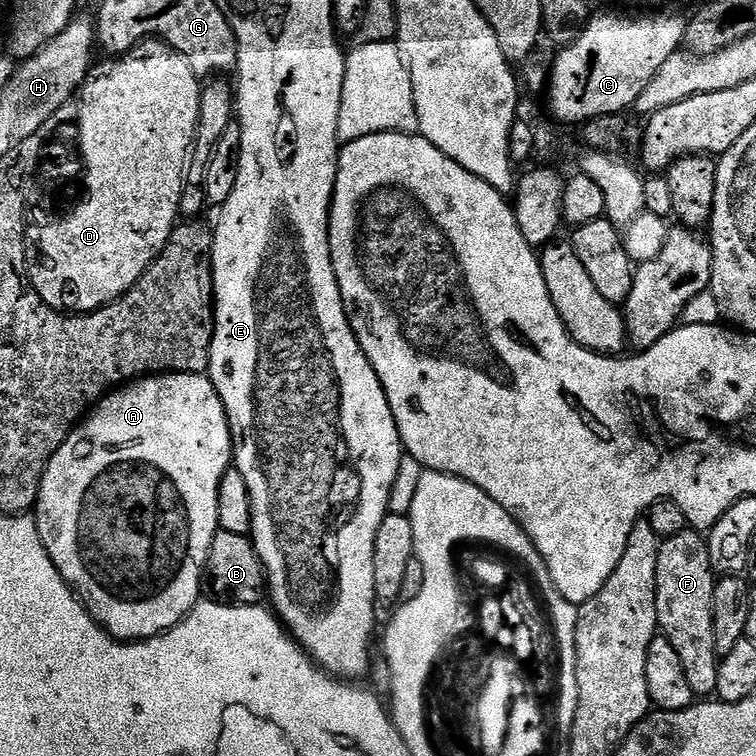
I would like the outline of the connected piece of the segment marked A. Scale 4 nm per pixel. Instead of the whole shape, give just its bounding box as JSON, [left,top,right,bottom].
[34,372,233,642]

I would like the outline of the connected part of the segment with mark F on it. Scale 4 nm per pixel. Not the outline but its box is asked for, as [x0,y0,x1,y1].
[656,530,720,698]

